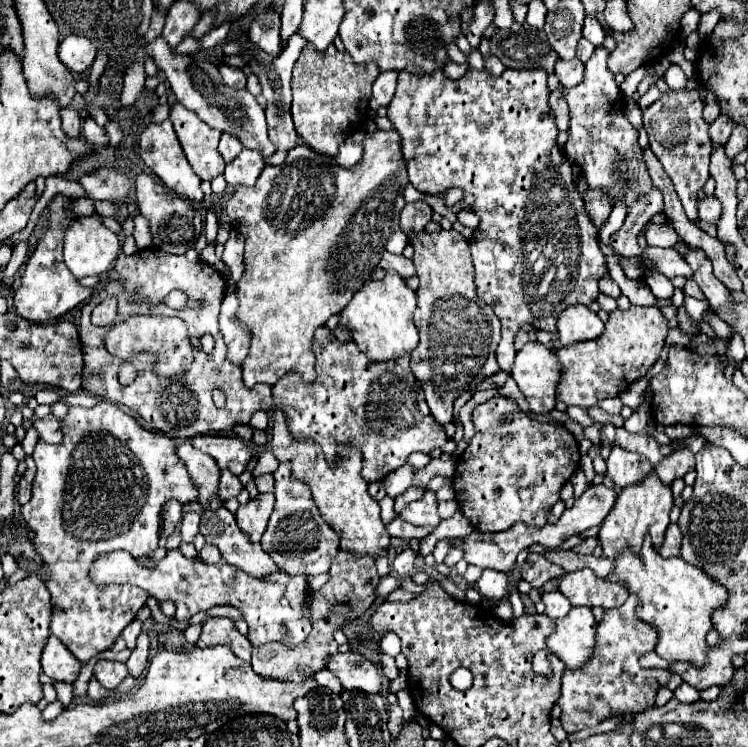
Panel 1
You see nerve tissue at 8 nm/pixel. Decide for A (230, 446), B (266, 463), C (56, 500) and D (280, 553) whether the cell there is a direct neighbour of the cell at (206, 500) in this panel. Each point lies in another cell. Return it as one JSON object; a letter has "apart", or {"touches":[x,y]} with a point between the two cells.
{"A":{"touches":[205,453]},"B":"apart","C":{"touches":[187,471]},"D":"apart"}

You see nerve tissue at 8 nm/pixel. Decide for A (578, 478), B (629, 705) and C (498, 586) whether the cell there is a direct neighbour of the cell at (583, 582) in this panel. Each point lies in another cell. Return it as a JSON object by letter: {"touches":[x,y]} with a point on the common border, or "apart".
{"A":"apart","B":{"touches":[620,605]},"C":"apart"}

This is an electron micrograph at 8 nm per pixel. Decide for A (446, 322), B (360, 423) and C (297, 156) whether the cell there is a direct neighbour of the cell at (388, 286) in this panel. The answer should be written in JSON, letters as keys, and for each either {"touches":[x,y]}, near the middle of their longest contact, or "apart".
{"A":{"touches":[414,323]},"B":{"touches":[374,359]},"C":{"touches":[353,296]}}

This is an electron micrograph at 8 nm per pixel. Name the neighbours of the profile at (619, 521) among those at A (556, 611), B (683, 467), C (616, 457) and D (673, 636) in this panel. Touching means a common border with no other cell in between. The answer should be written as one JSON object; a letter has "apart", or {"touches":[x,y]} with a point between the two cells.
{"A":"apart","B":{"touches":[659,477]},"C":{"touches":[637,482]},"D":{"touches":[640,546]}}

